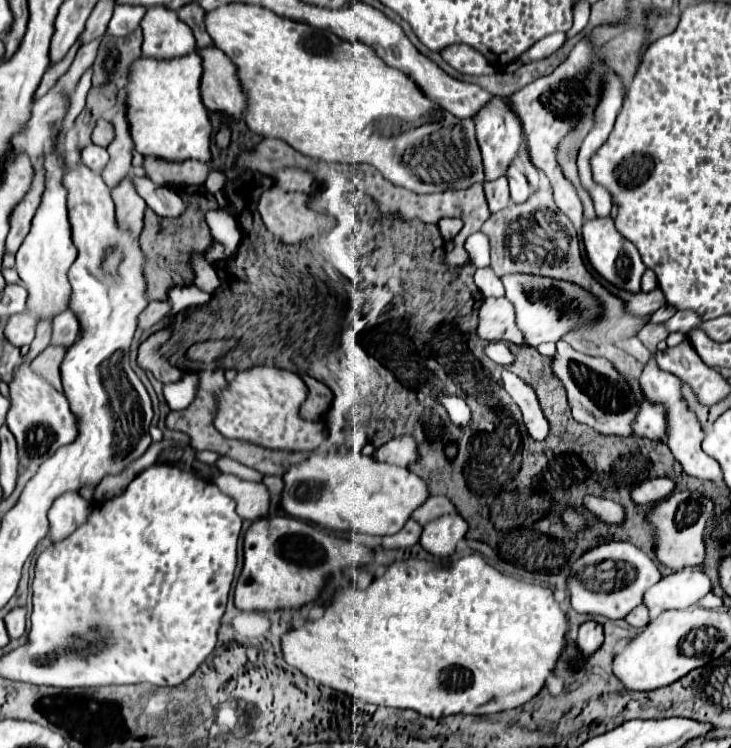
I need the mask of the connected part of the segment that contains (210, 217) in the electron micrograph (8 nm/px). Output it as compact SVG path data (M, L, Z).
M216 208L204 214L206 224L210 228L210 234L214 240L222 242L226 246L226 256L232 256L238 250L242 234L236 228L236 218L230 216L224 208Z

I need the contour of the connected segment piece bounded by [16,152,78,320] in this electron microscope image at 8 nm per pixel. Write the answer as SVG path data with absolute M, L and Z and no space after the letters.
M48 152L46 154L46 190L42 194L40 208L36 210L36 216L32 220L32 230L22 242L20 250L16 252L16 272L28 290L28 302L26 302L28 312L36 320L50 320L62 314L64 310L68 310L68 300L72 292L66 272L76 260L78 250L70 240L66 190L62 188L62 182L60 182L62 176L64 176L62 160L56 158L52 152Z

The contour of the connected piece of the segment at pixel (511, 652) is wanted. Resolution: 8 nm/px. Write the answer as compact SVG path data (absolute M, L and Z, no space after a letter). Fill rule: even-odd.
M472 554L472 556L464 556L456 562L448 564L434 564L434 562L426 562L426 560L406 560L406 562L394 562L392 566L388 566L388 570L384 572L384 576L376 578L370 586L368 592L360 592L354 584L346 586L340 594L336 594L334 602L326 608L324 616L320 620L308 620L304 624L304 628L296 628L290 634L286 634L282 638L282 650L284 650L284 660L298 668L304 676L330 686L338 692L346 692L358 700L376 704L376 706L390 706L390 708L410 708L416 710L422 716L430 716L430 718L442 718L442 716L450 716L450 714L496 714L496 712L504 712L504 710L512 710L512 708L520 708L526 702L530 702L542 688L544 682L548 680L548 676L554 672L556 662L562 654L562 650L566 648L566 634L568 634L568 620L566 614L562 612L560 604L554 600L552 590L542 588L538 584L530 584L524 580L516 580L512 576L504 576L502 572L498 572L496 568L492 568L490 564L484 562L482 556Z

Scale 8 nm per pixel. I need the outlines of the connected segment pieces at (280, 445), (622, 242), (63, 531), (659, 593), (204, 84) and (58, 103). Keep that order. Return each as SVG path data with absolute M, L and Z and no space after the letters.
M254 366L236 374L224 390L220 390L216 400L214 428L224 438L248 440L272 450L288 452L308 452L318 448L326 438L326 426L322 422L306 422L300 418L298 410L306 400L306 386L302 378L294 372Z
M612 218L588 220L582 226L582 242L586 248L588 262L606 282L610 282L612 286L626 290L626 292L640 292L640 278L642 278L646 266L640 258L636 246L632 246L632 242L628 242L626 238L620 238L620 234L616 234Z
M80 494L60 496L48 512L52 540L60 542L68 538L68 534L72 534L78 526L82 526L88 520L90 510L92 510L92 504L84 500Z
M684 568L664 576L656 586L652 586L648 594L644 594L644 604L652 616L658 616L664 610L688 608L708 592L712 592L710 578L698 568Z
M214 46L196 48L196 52L202 56L204 64L204 74L200 80L204 106L212 112L224 112L242 120L242 108L246 102L232 60Z
M96 39L81 46L82 48L78 50L78 54L76 54L76 58L74 58L74 62L72 62L66 74L54 84L53 88L48 90L46 96L42 96L42 98L32 106L32 116L30 116L28 124L24 124L22 130L12 138L12 152L16 152L16 154L28 154L30 160L34 160L34 158L38 158L40 154L44 154L44 148L48 146L48 142L50 142L50 138L52 138L52 130L54 130L56 122L64 116L64 112L66 112L68 106L70 106L70 94L72 94L72 91L76 88L80 76L92 66L94 56L97 54L98 46L100 46L101 41L102 39Z

